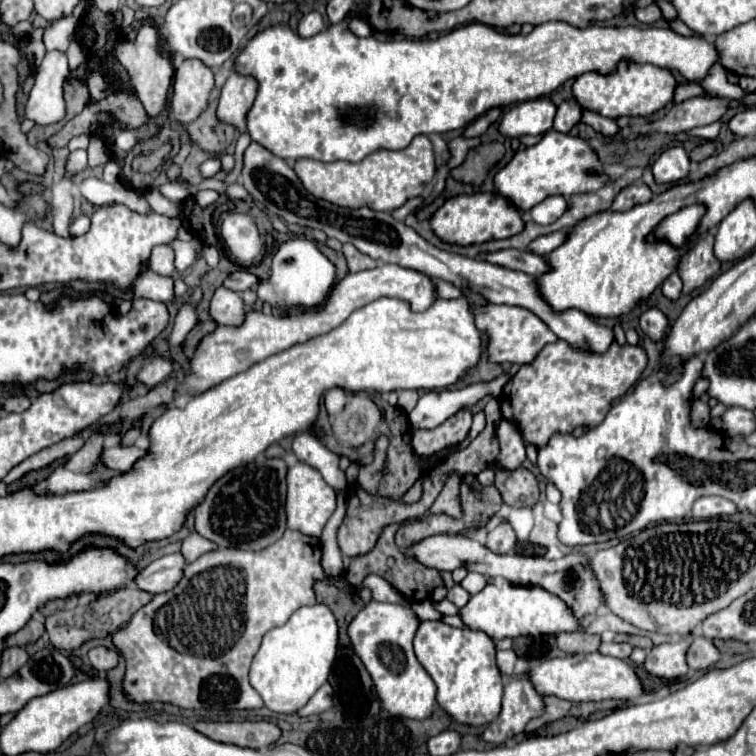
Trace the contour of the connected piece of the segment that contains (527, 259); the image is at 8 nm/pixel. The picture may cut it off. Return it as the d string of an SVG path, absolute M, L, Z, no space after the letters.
M503 249L503 251L495 251L495 253L487 253L485 259L493 265L523 271L533 277L539 277L549 271L549 263L545 257L535 255L535 253L527 253L527 251L519 251L519 249Z

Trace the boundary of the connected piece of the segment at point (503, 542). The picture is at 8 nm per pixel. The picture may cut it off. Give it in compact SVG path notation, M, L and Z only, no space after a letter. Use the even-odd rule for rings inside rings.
M507 521L499 523L493 531L487 533L485 547L491 549L493 553L499 553L499 555L511 553L513 547L515 547L515 531L513 531L513 527Z

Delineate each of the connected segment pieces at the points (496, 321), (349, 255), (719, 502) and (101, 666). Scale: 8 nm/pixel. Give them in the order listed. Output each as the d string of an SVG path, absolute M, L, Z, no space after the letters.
M485 305L475 309L477 327L489 335L487 355L495 363L531 363L537 353L547 345L555 343L557 335L529 309L525 307L511 307L511 305Z
M351 243L343 245L343 255L345 255L345 261L347 261L349 273L359 273L359 271L365 271L365 269L377 267L375 259L369 259L369 255L363 255Z
M707 495L695 501L693 517L695 519L711 519L717 515L733 515L737 511L735 503L729 499L721 499L717 495Z
M93 647L89 649L87 653L93 669L97 671L109 671L117 665L117 659L119 659L119 653L115 649L107 649L107 647Z

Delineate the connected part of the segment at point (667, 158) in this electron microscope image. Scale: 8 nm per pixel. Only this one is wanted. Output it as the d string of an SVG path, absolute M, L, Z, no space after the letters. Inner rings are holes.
M671 147L659 155L651 171L659 185L663 183L675 185L689 177L689 155L685 153L683 147Z

